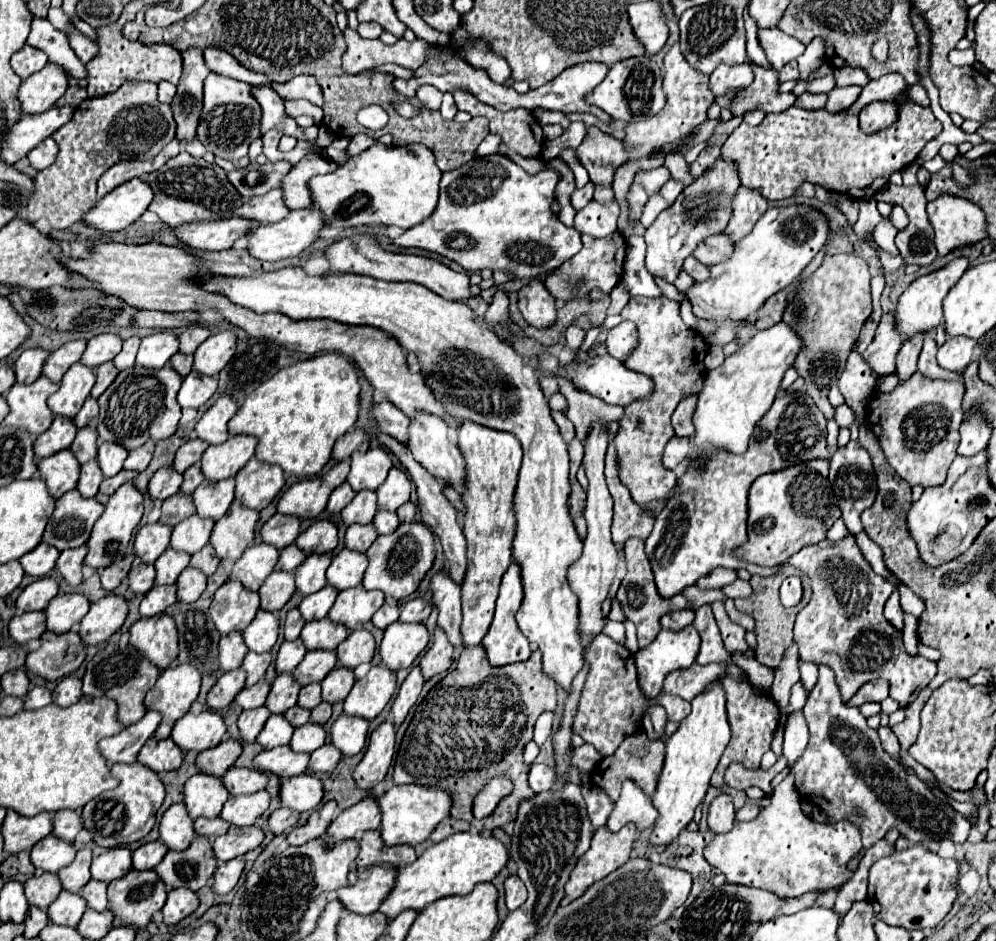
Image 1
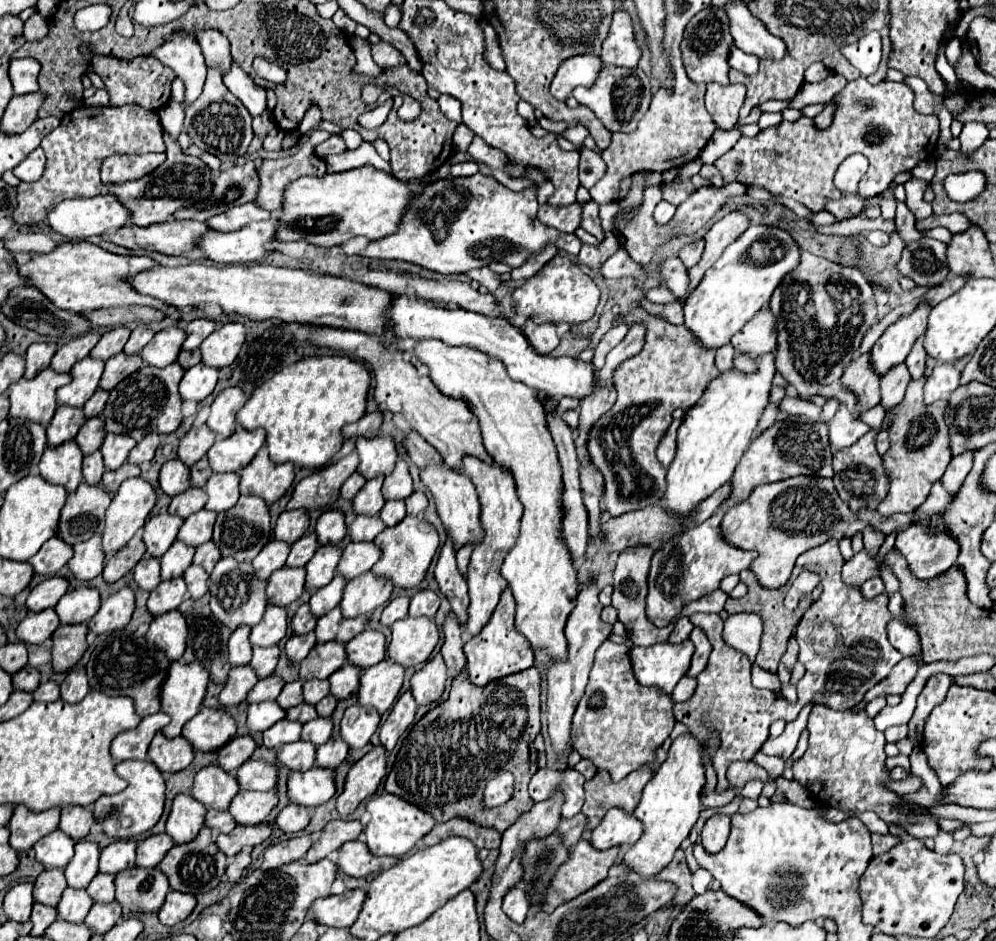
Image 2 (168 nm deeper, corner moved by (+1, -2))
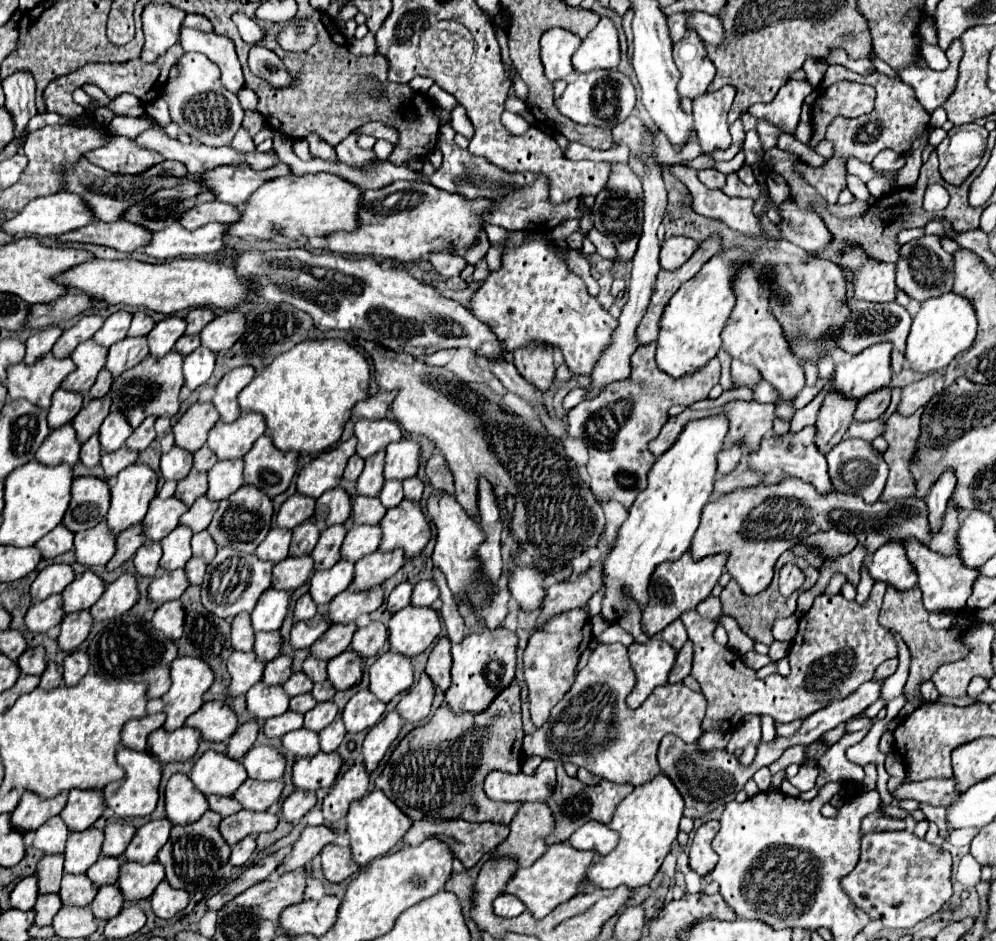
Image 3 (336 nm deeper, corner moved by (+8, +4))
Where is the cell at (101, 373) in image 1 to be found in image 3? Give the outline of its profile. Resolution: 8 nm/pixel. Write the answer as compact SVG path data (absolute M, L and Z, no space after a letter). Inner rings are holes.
M124 338L108 348L106 370L112 376L120 376L128 368L136 366L144 356L148 356L146 338Z

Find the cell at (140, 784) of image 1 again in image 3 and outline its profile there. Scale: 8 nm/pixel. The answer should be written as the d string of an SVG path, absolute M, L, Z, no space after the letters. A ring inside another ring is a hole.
M120 748L116 754L118 766L124 768L126 776L120 782L112 782L104 786L104 804L118 816L118 818L134 818L134 816L148 816L154 812L158 804L158 786L160 786L160 762L148 752L136 752L130 748Z

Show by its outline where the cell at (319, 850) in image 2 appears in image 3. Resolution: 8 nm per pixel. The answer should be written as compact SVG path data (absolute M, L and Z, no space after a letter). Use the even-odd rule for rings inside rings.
M306 826L304 832L300 834L300 838L294 842L292 852L288 852L280 864L278 872L290 872L290 870L298 870L302 866L306 866L308 860L312 860L316 854L322 852L322 848L330 842L334 842L338 834L326 826Z

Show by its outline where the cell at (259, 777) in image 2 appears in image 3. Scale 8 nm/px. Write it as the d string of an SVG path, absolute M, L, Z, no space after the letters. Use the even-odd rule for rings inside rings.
M256 744L242 758L242 764L246 768L248 778L252 778L252 780L268 780L268 778L276 780L276 778L282 778L286 760L272 746L260 746L260 744Z

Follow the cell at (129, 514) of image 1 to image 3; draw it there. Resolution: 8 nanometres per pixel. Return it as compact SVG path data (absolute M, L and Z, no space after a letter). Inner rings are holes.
M132 464L116 476L112 484L112 504L106 516L114 536L144 520L148 504L156 496L156 484L158 476L146 464Z

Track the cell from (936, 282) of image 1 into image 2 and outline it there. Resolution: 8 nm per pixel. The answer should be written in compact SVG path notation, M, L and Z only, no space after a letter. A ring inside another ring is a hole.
M921 304L913 314L903 316L893 326L889 326L875 342L875 346L871 348L869 362L879 376L885 376L891 368L905 362L907 350L911 350L913 342L927 328L929 310L931 308L927 304Z

